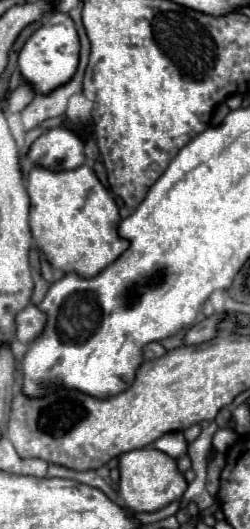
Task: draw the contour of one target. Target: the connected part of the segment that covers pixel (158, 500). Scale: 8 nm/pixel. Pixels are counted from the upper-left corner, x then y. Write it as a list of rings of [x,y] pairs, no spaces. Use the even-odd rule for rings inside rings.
[[[154,448],[132,450],[120,456],[120,500],[134,512],[156,512],[176,500],[186,490],[186,480],[176,468],[176,460]]]

